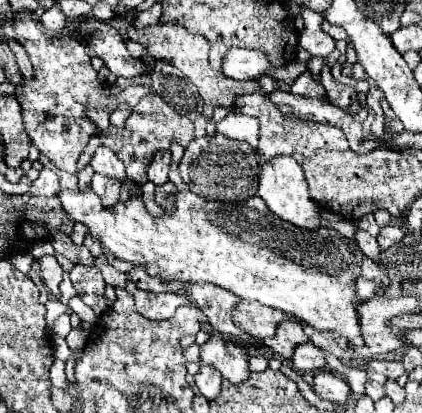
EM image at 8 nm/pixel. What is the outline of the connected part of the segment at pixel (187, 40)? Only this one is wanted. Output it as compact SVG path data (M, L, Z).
M169 22L169 24L155 24L155 26L145 26L141 30L137 30L133 24L127 30L129 40L135 42L143 42L143 46L147 46L149 54L153 56L153 60L165 60L173 66L177 66L199 90L201 98L205 100L205 106L209 106L211 110L217 106L229 106L235 102L235 98L242 94L251 94L257 90L259 84L252 81L229 80L227 76L223 76L219 70L213 70L209 66L209 42L203 36L195 36L191 34L187 28L179 26L179 22Z

